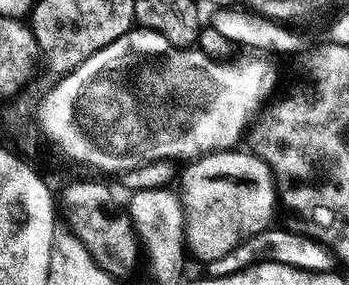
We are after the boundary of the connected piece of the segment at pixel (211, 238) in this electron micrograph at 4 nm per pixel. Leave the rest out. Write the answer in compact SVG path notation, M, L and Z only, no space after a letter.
M214 151L190 160L189 166L179 173L179 196L185 212L185 244L188 252L193 253L202 263L215 259L223 259L227 251L239 247L244 240L270 228L274 224L273 208L278 208L277 183L273 180L273 172L263 159L259 159L252 151Z

